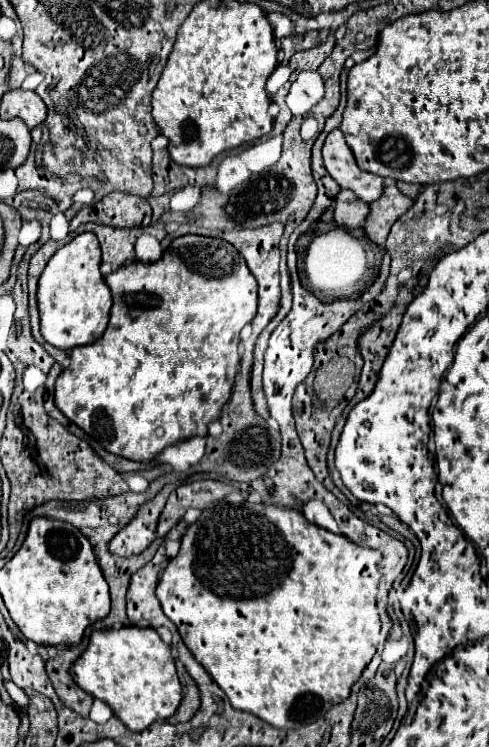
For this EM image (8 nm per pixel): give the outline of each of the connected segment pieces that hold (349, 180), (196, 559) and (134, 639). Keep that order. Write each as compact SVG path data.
M340 129L330 131L330 135L326 137L322 157L326 171L342 189L354 191L356 197L360 197L366 203L372 203L382 195L384 179L380 175L358 169L354 155L346 145L346 139Z
M220 503L202 511L202 517L188 525L182 545L176 557L172 557L158 581L156 595L166 617L178 627L186 647L192 651L196 661L204 665L204 669L212 675L218 687L226 693L230 705L240 711L254 713L262 721L278 727L278 729L296 729L304 727L318 717L322 717L332 705L344 701L350 695L350 687L358 681L364 667L374 657L380 645L380 617L376 611L376 589L382 577L382 555L374 549L360 547L348 541L344 535L330 533L318 525L306 521L302 511L284 509L276 505L252 505L252 503Z
M126 625L120 629L94 631L82 657L72 663L70 673L80 689L104 701L130 731L144 731L158 717L168 719L182 699L172 647L164 643L152 627Z

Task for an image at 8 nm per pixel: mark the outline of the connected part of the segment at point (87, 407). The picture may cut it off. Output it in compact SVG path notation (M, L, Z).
M182 235L176 237L170 247L164 251L160 261L156 263L128 263L112 271L110 275L104 277L104 281L110 285L112 293L112 309L110 309L110 321L104 331L104 335L84 347L76 347L70 351L70 365L60 373L56 379L56 393L54 393L54 403L56 407L80 429L84 429L92 439L96 439L106 451L132 459L132 461L150 461L154 455L158 455L164 447L178 443L188 437L196 435L208 435L208 423L216 421L220 417L222 405L230 397L230 389L234 385L236 377L236 365L238 365L238 343L240 343L240 331L246 323L252 321L256 315L256 295L258 295L258 285L250 269L246 267L244 257L224 239L212 239L212 237L200 237L200 235Z

